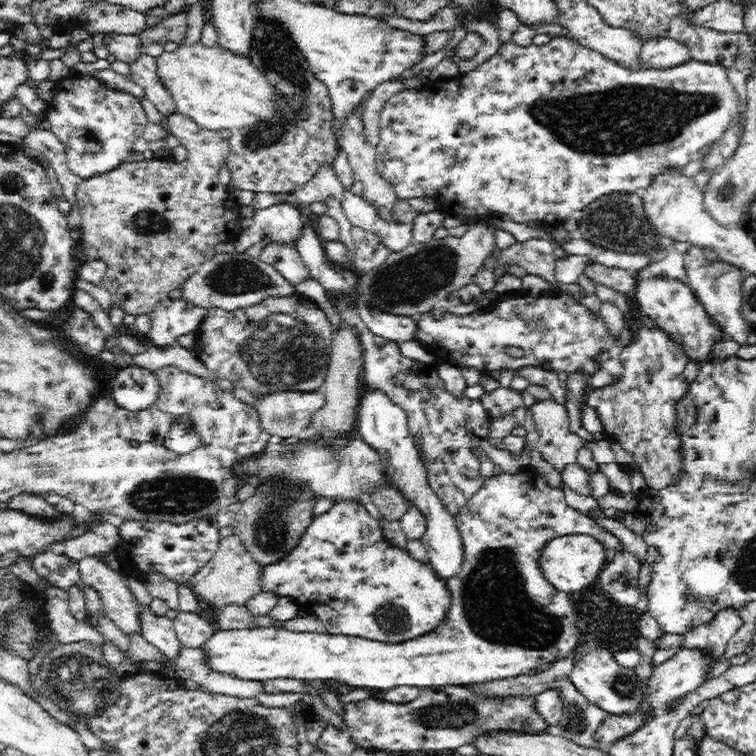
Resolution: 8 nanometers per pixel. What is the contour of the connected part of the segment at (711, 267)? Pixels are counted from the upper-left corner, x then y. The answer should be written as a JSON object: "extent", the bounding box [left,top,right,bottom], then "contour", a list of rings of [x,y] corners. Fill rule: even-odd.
{"extent":[683,245,752,346],"contour":[[[691,245],[683,254],[686,276],[689,285],[694,289],[696,296],[702,301],[707,311],[715,317],[715,321],[723,328],[732,346],[746,344],[752,326],[745,320],[741,313],[742,306],[742,270],[728,266],[722,260],[712,262],[706,258],[706,252],[698,245]]]}

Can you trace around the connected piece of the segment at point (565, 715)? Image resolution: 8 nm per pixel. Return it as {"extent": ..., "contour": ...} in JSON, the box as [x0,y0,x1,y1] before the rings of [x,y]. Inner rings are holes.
{"extent":[548,676,608,746],"contour":[[[554,676],[548,682],[548,690],[556,691],[556,694],[560,695],[562,704],[561,720],[555,730],[564,738],[572,739],[572,742],[580,746],[588,746],[589,742],[592,741],[594,730],[600,726],[600,722],[604,720],[604,717],[608,716],[608,712],[600,708],[599,705],[594,704],[591,700],[588,700],[579,691],[579,688],[576,688],[569,676]]]}

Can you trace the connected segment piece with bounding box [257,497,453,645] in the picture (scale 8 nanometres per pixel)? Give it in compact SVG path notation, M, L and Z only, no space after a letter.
M358 497L337 502L328 512L316 517L298 546L284 560L261 569L259 591L290 598L303 614L318 617L326 625L328 633L333 635L403 645L409 640L435 634L447 623L452 610L452 591L447 579L431 566L414 559L405 548L388 543L381 522L370 516L364 499Z

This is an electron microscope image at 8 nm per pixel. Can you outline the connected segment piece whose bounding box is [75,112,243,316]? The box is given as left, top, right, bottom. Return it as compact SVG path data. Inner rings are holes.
M172 112L166 119L166 123L169 126L170 134L176 136L182 146L186 148L187 159L181 162L169 162L163 160L162 157L156 157L144 161L132 160L124 162L118 168L111 170L111 172L84 179L83 182L79 184L75 194L75 203L81 214L81 238L78 244L83 248L84 256L88 259L100 259L107 264L106 274L98 285L102 288L106 288L106 290L110 292L113 298L114 308L122 309L127 314L134 314L135 316L152 312L158 301L162 301L166 298L172 290L181 288L196 271L199 271L199 268L202 267L204 263L216 255L214 253L214 246L216 246L216 244L220 244L220 242L233 243L243 231L240 225L242 219L240 208L242 205L236 201L236 197L232 191L226 189L224 185L221 185L218 179L220 168L222 168L224 164L227 164L229 139L222 136L222 131L211 131L202 128L191 116L185 114Z

